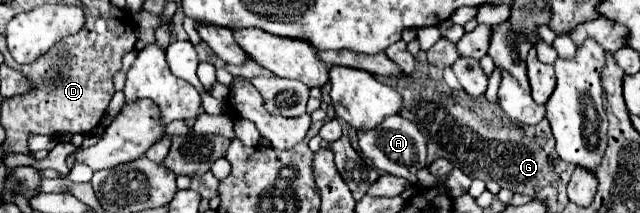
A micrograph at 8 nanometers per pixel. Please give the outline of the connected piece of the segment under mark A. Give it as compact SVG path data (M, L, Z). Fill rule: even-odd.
M389 116L379 128L373 128L369 132L359 132L359 146L379 172L405 176L407 180L415 182L417 170L425 168L425 156L427 156L425 138L419 132L419 128L409 120L405 120L403 116Z

